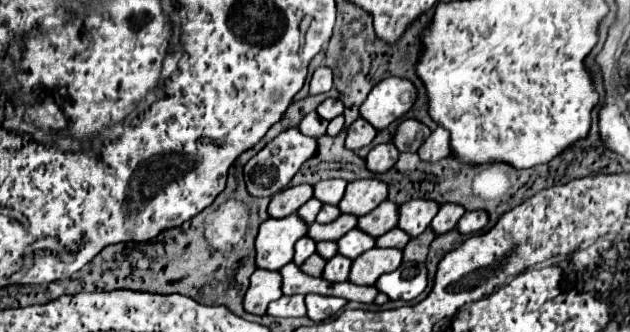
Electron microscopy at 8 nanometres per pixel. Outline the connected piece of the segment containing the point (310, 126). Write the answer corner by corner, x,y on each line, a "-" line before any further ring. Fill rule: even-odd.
313,111
313,113
309,113
309,115
299,123
299,129
301,129
303,135
309,135
309,137
317,137
317,139
319,139
321,135
325,135
327,125
329,125
329,121
319,119
317,113

